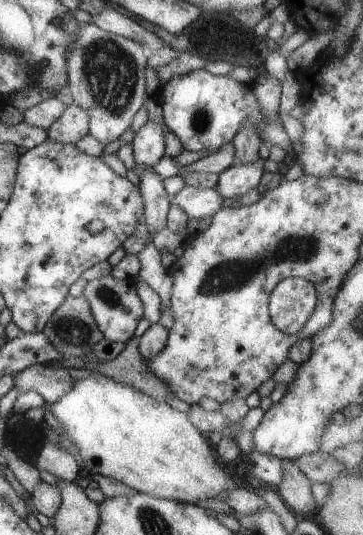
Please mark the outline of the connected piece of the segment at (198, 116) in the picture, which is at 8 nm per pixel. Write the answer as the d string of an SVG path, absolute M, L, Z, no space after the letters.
M206 69L173 76L160 88L157 100L162 104L163 124L180 139L186 151L216 152L230 143L247 123L258 132L262 132L268 124L252 84L238 82L228 75L213 75Z

